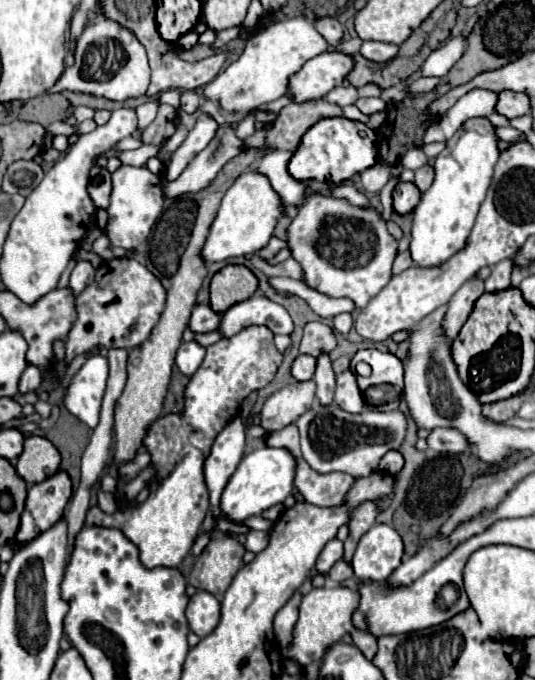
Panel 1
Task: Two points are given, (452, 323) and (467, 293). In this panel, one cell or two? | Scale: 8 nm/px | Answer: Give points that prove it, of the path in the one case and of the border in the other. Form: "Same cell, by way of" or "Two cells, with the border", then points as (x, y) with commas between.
Same cell, by way of (460, 302)

